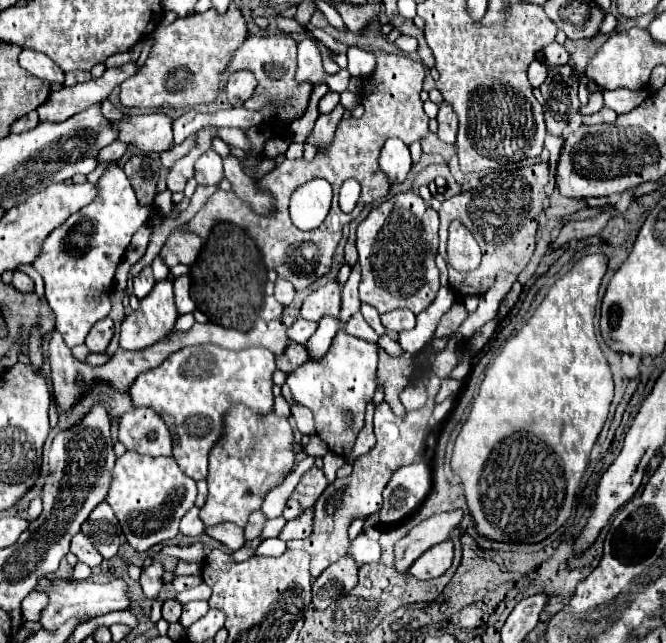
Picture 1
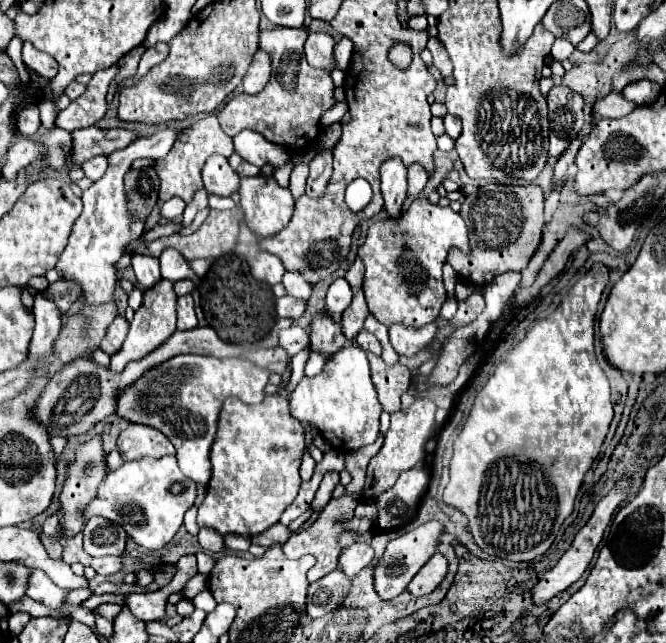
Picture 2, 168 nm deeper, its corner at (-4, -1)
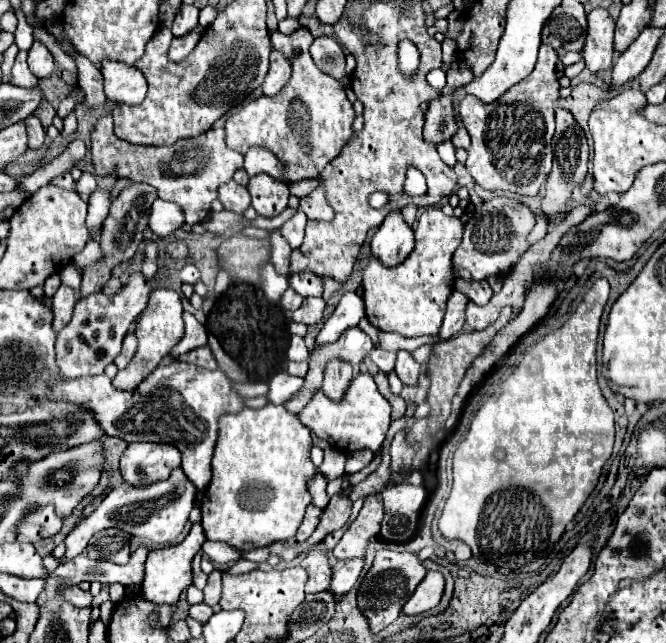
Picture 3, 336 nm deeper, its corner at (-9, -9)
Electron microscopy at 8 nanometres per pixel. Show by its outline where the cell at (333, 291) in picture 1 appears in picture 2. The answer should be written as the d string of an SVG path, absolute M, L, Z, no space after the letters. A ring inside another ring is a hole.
M325 310L313 316L309 330L311 330L311 350L321 350L327 356L331 356L345 346L341 324L335 322Z

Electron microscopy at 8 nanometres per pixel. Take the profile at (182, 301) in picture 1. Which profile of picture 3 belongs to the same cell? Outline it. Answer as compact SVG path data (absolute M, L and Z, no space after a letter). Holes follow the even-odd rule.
M184 311L182 318L184 324L186 324L186 334L184 334L182 340L172 348L172 352L170 352L170 358L172 358L172 360L176 360L178 356L182 356L182 354L186 354L186 352L190 352L190 350L196 350L196 348L200 348L200 346L206 346L206 342L208 342L208 336L206 336L204 326L202 326L192 314Z

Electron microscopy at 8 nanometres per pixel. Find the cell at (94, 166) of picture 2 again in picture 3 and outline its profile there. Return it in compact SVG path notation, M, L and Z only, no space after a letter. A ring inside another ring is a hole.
M84 172L82 174L82 178L76 182L76 188L74 188L78 194L92 194L94 190L96 190L96 178L92 176L92 174L88 174L88 172Z

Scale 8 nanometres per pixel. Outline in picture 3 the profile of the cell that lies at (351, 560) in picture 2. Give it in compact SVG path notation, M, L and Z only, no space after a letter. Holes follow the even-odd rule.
M356 558L356 560L348 560L348 562L344 562L340 568L336 568L328 592L330 592L334 598L344 596L344 594L354 586L354 582L358 580L358 576L360 576L360 572L362 572L362 566L364 566L364 560L362 560L362 558Z

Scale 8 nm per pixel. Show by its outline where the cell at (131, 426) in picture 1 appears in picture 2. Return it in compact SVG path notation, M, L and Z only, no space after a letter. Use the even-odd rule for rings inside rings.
M129 424L117 440L117 448L125 460L135 460L137 456L161 458L167 454L175 454L169 438L145 424Z

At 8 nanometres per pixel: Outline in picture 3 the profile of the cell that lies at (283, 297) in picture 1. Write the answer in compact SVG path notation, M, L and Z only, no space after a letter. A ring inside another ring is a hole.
M292 272L290 286L304 298L322 296L322 278L314 272Z

